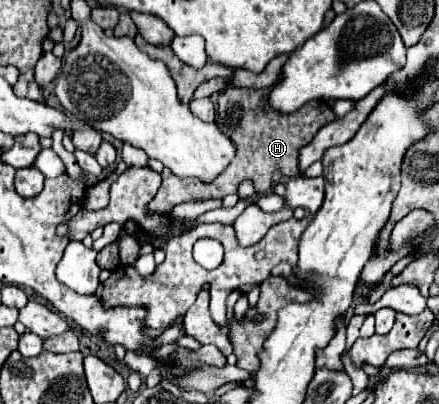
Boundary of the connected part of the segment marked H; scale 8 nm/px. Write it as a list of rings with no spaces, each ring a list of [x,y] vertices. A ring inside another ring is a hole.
[[[227,86],[227,90],[213,94],[211,102],[217,110],[215,124],[235,144],[235,160],[213,182],[201,182],[199,178],[177,178],[173,176],[173,172],[169,172],[169,168],[165,168],[163,184],[149,204],[149,212],[169,212],[173,206],[187,200],[225,198],[227,194],[237,192],[243,178],[251,178],[255,182],[255,190],[263,194],[271,188],[271,174],[275,170],[281,170],[283,176],[299,176],[299,150],[313,140],[319,128],[335,120],[331,106],[323,100],[311,100],[309,104],[303,104],[297,112],[283,114],[265,108],[265,90],[253,88]]]

